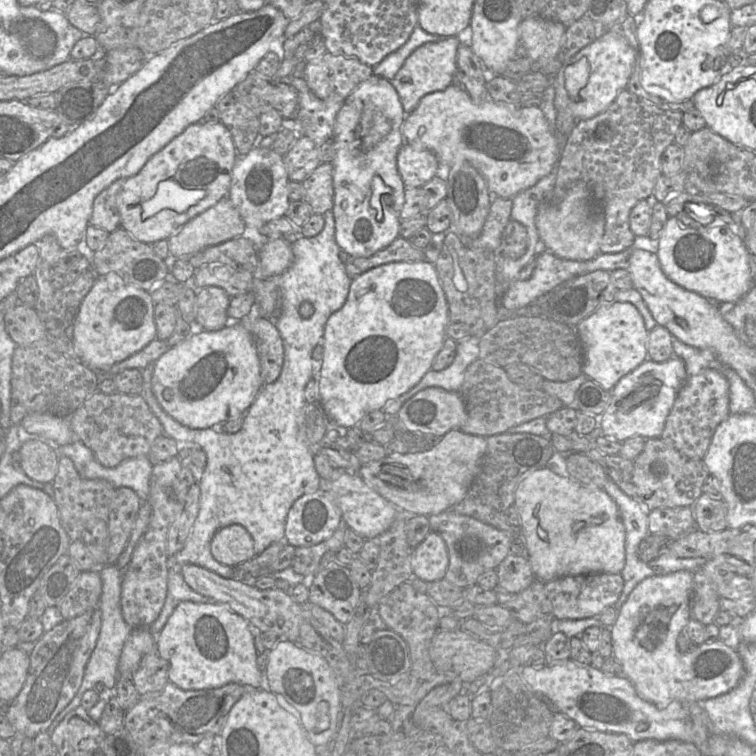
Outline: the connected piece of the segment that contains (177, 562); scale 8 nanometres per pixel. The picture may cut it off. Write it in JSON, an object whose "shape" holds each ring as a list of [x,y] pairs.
{"shape":[[[332,210],[325,212],[323,214],[323,216],[324,216],[324,221],[325,221],[324,227],[318,235],[316,235],[314,237],[304,237],[302,235],[296,241],[292,242],[292,251],[293,251],[294,257],[293,257],[293,262],[292,262],[291,266],[283,273],[281,273],[277,276],[274,276],[272,278],[267,278],[267,279],[272,279],[274,281],[275,285],[278,287],[280,294],[281,294],[279,313],[277,316],[269,318],[269,319],[272,320],[273,324],[278,329],[280,336],[282,338],[283,346],[284,346],[284,362],[283,362],[283,367],[282,367],[281,373],[280,373],[279,377],[277,378],[277,380],[274,381],[273,383],[264,385],[264,387],[262,387],[261,390],[259,391],[259,393],[256,396],[255,400],[253,401],[252,405],[245,413],[245,421],[244,421],[244,424],[243,424],[240,431],[238,431],[237,433],[234,433],[234,434],[228,434],[228,433],[223,432],[221,429],[211,429],[211,428],[192,429],[192,428],[188,428],[188,427],[180,424],[178,421],[176,421],[174,418],[172,418],[170,415],[168,415],[162,409],[162,407],[158,403],[155,395],[153,394],[151,380],[152,380],[152,375],[153,375],[154,364],[149,364],[148,366],[146,366],[144,369],[141,370],[141,374],[143,377],[143,381],[142,381],[143,382],[143,389],[139,395],[143,397],[143,399],[145,400],[145,402],[147,403],[147,405],[149,406],[149,408],[151,409],[153,414],[157,417],[157,419],[161,423],[164,434],[167,435],[168,437],[174,439],[180,445],[195,445],[195,446],[200,447],[201,449],[203,449],[205,451],[206,456],[207,456],[207,463],[206,463],[205,468],[201,471],[198,471],[199,472],[198,473],[198,484],[200,487],[200,500],[199,500],[199,512],[198,512],[197,518],[192,526],[190,535],[189,535],[184,547],[178,553],[176,553],[174,557],[170,557],[172,566],[170,566],[170,569],[168,570],[166,598],[165,598],[163,607],[160,611],[158,618],[148,627],[151,634],[154,635],[155,637],[157,637],[159,632],[164,627],[169,616],[172,614],[173,610],[176,608],[176,606],[180,602],[191,601],[194,603],[217,603],[214,600],[212,600],[206,596],[203,596],[203,595],[195,592],[194,590],[192,590],[186,584],[184,579],[182,578],[182,575],[180,574],[179,569],[177,567],[185,565],[185,564],[193,564],[193,565],[201,566],[209,571],[212,571],[221,577],[233,578],[234,568],[219,563],[218,561],[216,561],[214,559],[214,557],[211,554],[210,543],[211,543],[211,540],[212,540],[214,534],[219,529],[226,527],[226,526],[229,526],[229,525],[232,525],[232,524],[240,524],[240,525],[244,526],[249,531],[249,533],[251,534],[251,536],[253,538],[255,554],[258,555],[258,554],[262,553],[266,548],[268,548],[271,544],[278,542],[282,539],[286,539],[285,538],[286,519],[287,519],[288,512],[289,512],[290,508],[292,507],[292,505],[294,504],[294,502],[298,498],[300,498],[301,496],[303,496],[305,494],[313,493],[313,492],[317,491],[318,489],[320,489],[321,477],[317,473],[317,471],[315,469],[315,465],[314,465],[314,447],[308,442],[307,437],[306,437],[306,432],[305,432],[305,407],[307,405],[307,402],[305,399],[305,387],[306,387],[307,383],[311,379],[313,379],[313,358],[312,358],[313,349],[315,348],[315,346],[317,344],[323,344],[323,335],[324,335],[326,323],[327,323],[329,317],[334,312],[339,310],[346,302],[347,297],[348,297],[348,293],[349,293],[349,289],[350,289],[350,285],[351,285],[351,281],[352,281],[352,279],[346,273],[345,264],[341,261],[341,259],[339,257],[340,247],[338,246],[338,244],[336,242],[336,238],[335,238],[335,219],[334,219],[334,215],[332,213]]]}

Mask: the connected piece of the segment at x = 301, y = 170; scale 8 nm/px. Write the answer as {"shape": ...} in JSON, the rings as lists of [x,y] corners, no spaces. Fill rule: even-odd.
{"shape":[[[298,136],[283,156],[289,180],[303,182],[321,164],[318,146],[307,136]]]}

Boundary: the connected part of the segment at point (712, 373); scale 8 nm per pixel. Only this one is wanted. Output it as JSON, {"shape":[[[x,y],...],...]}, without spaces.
{"shape":[[[704,369],[694,376],[687,377],[666,418],[660,438],[684,456],[702,460],[717,426],[729,415],[727,378],[714,369]]]}

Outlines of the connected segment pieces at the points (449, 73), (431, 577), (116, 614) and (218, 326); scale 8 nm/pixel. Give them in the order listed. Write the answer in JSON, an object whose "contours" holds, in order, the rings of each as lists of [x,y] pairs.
{"contours":[[[[456,36],[443,38],[438,42],[428,42],[418,47],[405,60],[390,82],[396,89],[406,114],[412,112],[426,94],[444,90],[452,84],[457,70],[456,58],[460,45],[461,42]]],[[[431,531],[413,550],[411,560],[413,573],[426,582],[444,579],[448,565],[446,544],[435,531]]],[[[105,565],[98,569],[102,583],[102,593],[98,603],[98,608],[101,612],[101,627],[98,639],[95,648],[86,663],[82,683],[70,703],[52,721],[46,731],[50,735],[69,712],[81,705],[81,699],[84,692],[93,689],[98,683],[102,683],[108,689],[115,689],[115,685],[119,677],[118,662],[123,645],[132,629],[123,619],[121,611],[120,596],[123,571],[121,571],[116,565]]],[[[208,286],[196,290],[196,323],[205,331],[221,330],[240,320],[229,319],[227,310],[231,297],[220,287]]]]}

